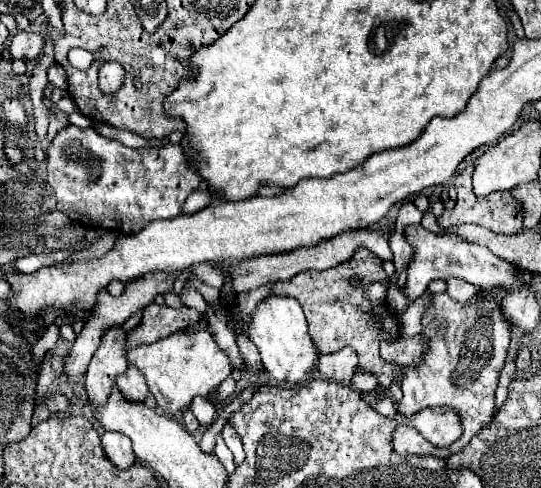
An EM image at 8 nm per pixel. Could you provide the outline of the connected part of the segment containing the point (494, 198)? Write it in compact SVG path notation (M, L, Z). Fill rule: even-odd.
M470 163L460 175L456 175L454 179L454 187L458 193L456 205L452 209L446 209L440 217L438 223L448 229L454 225L462 225L462 223L476 223L476 225L484 225L486 229L492 229L494 233L504 233L504 235L514 235L518 231L522 231L522 215L518 211L518 201L510 199L508 191L498 191L498 193L490 193L486 197L476 197L472 191L472 171L474 165Z

